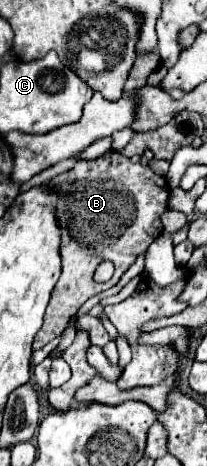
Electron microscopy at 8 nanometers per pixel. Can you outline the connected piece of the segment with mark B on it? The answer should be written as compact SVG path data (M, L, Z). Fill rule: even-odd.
M115 151L91 161L79 161L71 171L53 177L51 183L59 189L57 217L63 227L63 273L53 289L45 323L33 341L33 349L41 349L61 335L71 315L75 315L87 299L111 289L119 281L137 255L145 253L147 247L163 233L161 215L169 209L167 179L155 175L147 163L133 163ZM107 259L113 261L115 275L107 283L97 283L93 273L99 263Z

